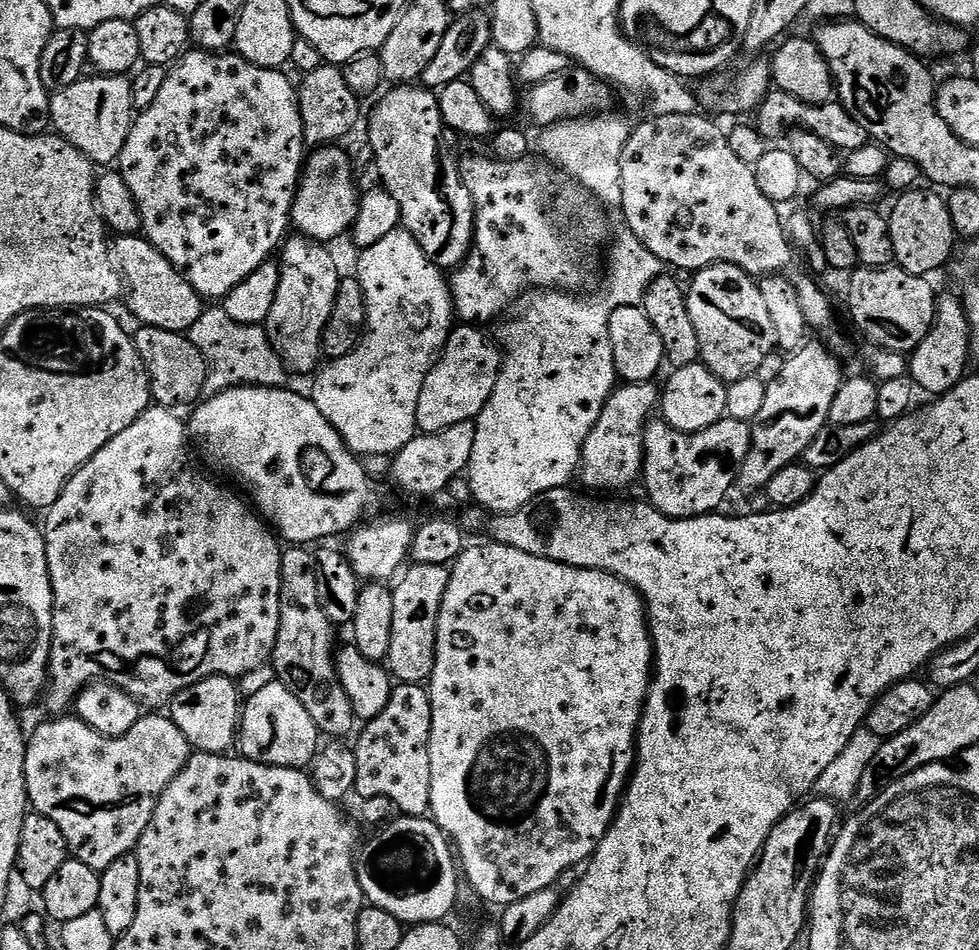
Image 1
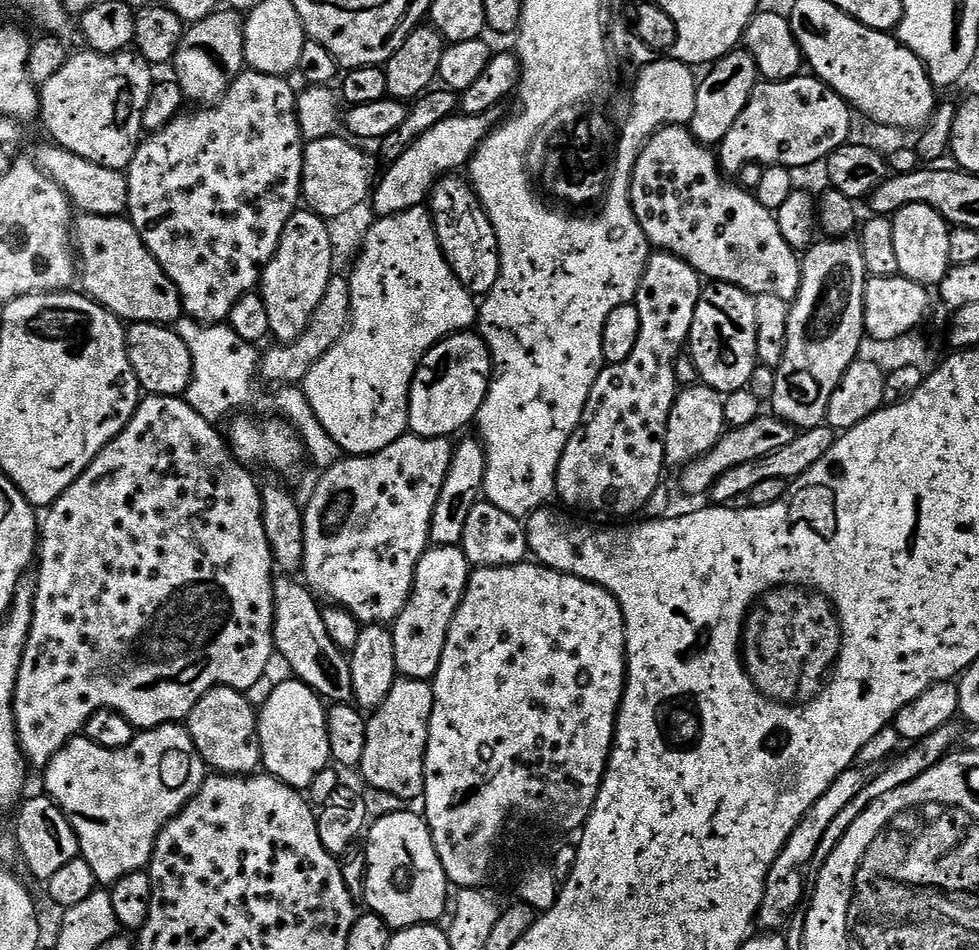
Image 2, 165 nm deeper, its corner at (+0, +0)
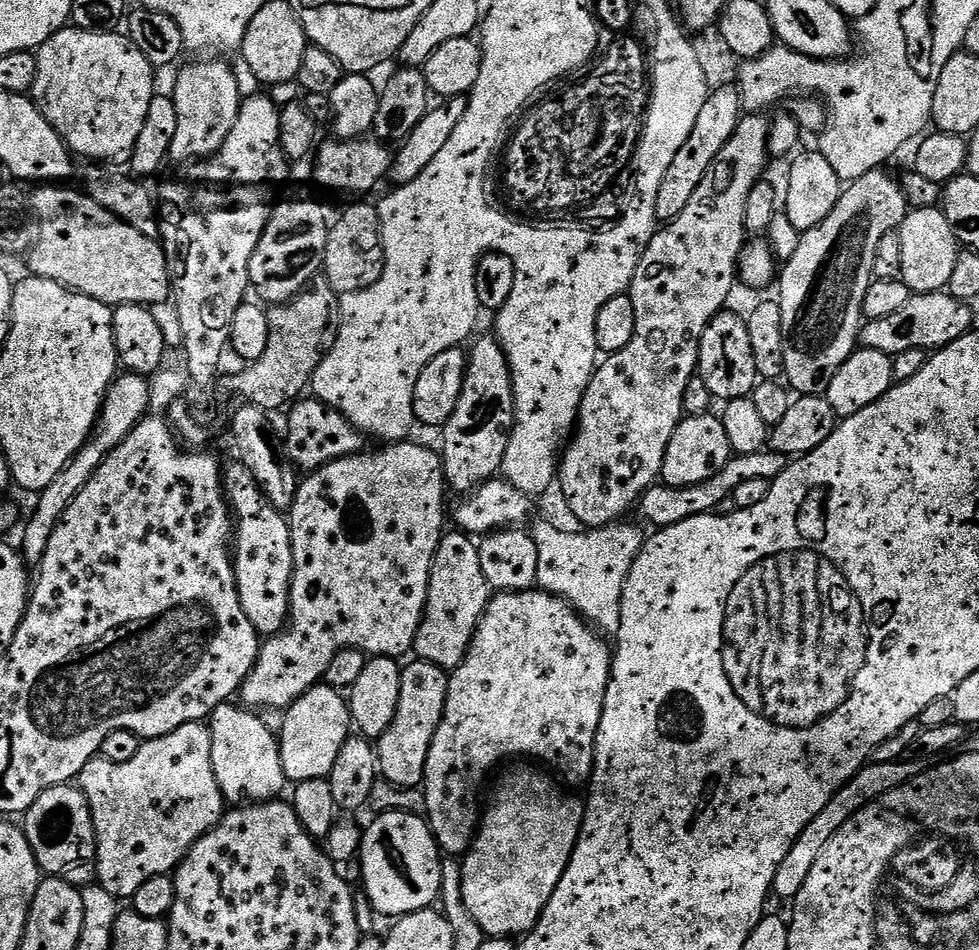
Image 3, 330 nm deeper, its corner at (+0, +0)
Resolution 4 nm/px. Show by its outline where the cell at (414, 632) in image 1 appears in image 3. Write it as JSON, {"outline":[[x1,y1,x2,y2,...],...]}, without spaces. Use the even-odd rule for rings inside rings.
{"outline":[[459,530,450,532,441,535,440,545,434,554,434,562,430,570,430,582,428,583,428,597,424,607,424,617,418,626,418,634,414,645,415,655,419,659,445,670,456,668,466,658,468,647,472,644,478,622,482,618,490,599,490,587,483,576,477,541,471,535]]}

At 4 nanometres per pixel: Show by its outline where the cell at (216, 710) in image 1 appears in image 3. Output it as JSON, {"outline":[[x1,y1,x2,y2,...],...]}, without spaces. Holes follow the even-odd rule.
{"outline":[[236,702,218,705,211,714,210,727,214,778,218,778,225,801,232,806,244,806,277,799,286,787,277,733,268,729,255,711]]}

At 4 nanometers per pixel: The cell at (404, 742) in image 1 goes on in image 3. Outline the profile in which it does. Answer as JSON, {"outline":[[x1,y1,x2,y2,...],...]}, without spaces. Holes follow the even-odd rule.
{"outline":[[419,658,413,661,400,669,398,710,394,722,390,722,386,734,382,734,375,745,379,775,399,788,420,788,423,785,430,742,444,717,448,693,449,673,445,669]]}

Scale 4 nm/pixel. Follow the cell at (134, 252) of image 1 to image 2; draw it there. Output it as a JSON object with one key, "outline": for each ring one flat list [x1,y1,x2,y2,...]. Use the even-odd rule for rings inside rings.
{"outline":[[77,215,74,220,74,252,78,257,78,276,82,284,84,280,83,291,106,311,120,317,121,321,172,326,185,315,178,286,174,286,166,270,162,270,154,254,150,254,138,230,134,230,132,221,124,216]]}

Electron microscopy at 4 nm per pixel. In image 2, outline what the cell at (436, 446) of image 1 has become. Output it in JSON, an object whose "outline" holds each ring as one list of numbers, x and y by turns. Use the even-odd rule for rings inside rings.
{"outline":[[405,434,386,450,368,456,348,456,319,473,320,481,304,510,303,579,317,597,325,596,333,605,345,608,361,625,391,625,406,606,412,593,412,583,422,554,428,551,430,522,438,494,450,470,451,439,422,438]]}

